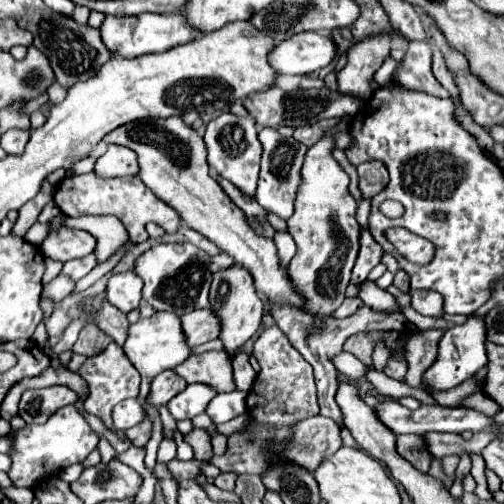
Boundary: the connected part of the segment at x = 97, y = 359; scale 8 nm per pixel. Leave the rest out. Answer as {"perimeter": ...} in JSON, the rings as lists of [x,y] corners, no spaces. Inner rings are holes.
{"perimeter":[[[109,344],[101,354],[87,358],[87,362],[81,366],[78,373],[83,376],[89,384],[89,398],[85,400],[85,410],[89,414],[99,416],[105,426],[111,430],[111,410],[117,402],[137,396],[139,394],[139,384],[141,384],[141,376],[137,376],[137,370],[129,364],[129,360],[125,360],[125,354],[121,352],[119,344]]]}

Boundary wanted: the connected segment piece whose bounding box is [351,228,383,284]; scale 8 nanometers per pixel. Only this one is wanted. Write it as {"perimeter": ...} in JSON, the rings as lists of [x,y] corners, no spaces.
{"perimeter":[[[361,228],[361,238],[359,238],[359,256],[351,274],[353,284],[361,284],[367,280],[367,274],[381,262],[381,246],[373,240],[367,228]]]}

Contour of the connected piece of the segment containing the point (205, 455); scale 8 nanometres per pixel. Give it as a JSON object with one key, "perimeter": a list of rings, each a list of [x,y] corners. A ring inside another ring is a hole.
{"perimeter":[[[193,428],[191,434],[185,436],[185,442],[189,442],[195,450],[195,458],[201,462],[207,462],[213,458],[213,450],[211,450],[211,436],[201,430],[201,428]]]}

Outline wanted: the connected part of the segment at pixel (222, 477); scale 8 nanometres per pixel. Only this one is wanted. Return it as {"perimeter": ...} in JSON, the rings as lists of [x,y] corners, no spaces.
{"perimeter":[[[225,472],[225,474],[219,474],[214,480],[214,484],[223,490],[233,491],[237,480],[237,474],[231,474],[231,472]]]}

